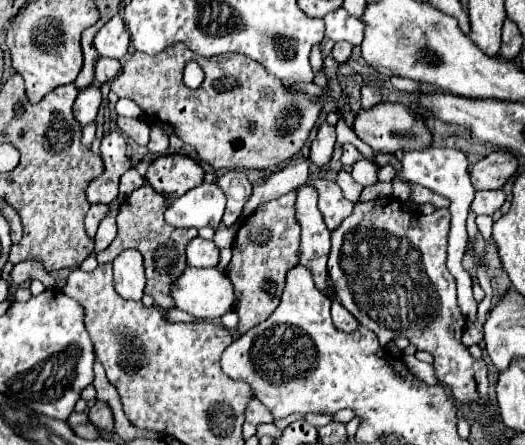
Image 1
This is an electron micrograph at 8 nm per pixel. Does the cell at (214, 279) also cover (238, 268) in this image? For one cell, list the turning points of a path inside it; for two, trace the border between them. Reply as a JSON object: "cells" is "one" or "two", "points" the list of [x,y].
{"cells":"two","points":[[225,271],[237,291],[237,297],[240,298],[240,303],[235,310]]}

